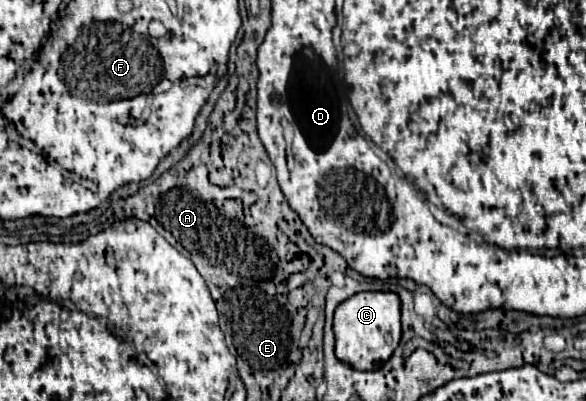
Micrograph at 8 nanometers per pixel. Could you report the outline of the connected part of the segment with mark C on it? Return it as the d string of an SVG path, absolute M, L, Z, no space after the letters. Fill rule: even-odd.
M393 291L357 293L335 311L335 355L359 371L373 371L387 363L401 339L401 299Z

